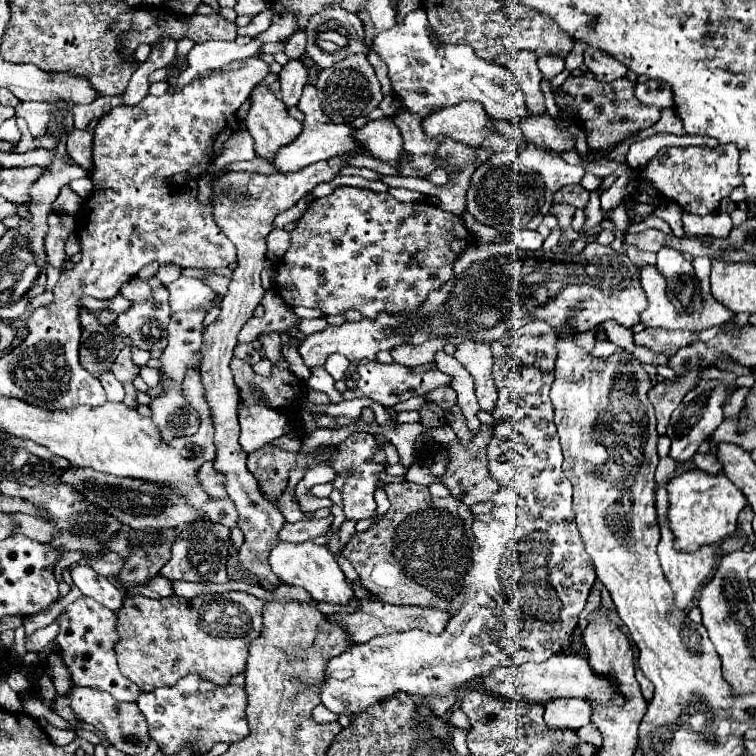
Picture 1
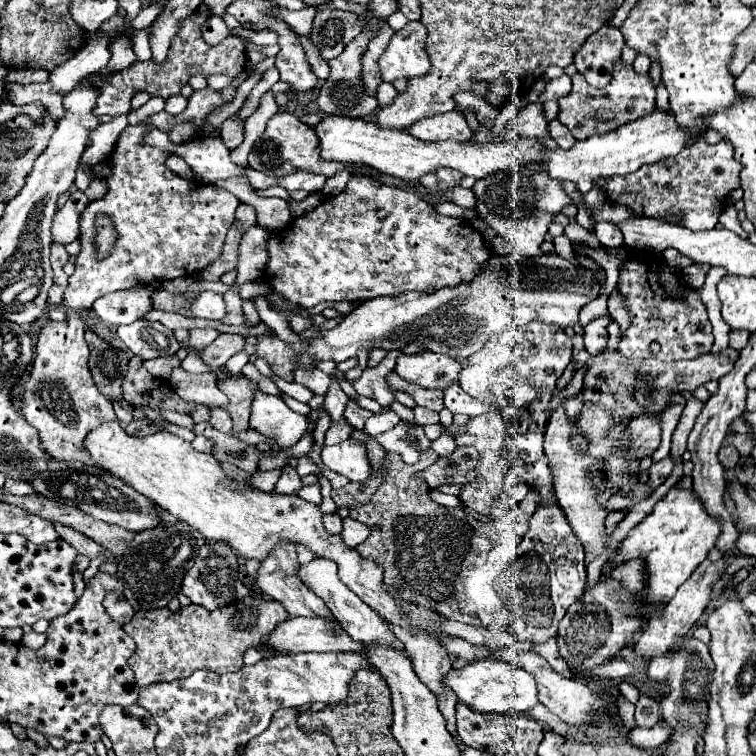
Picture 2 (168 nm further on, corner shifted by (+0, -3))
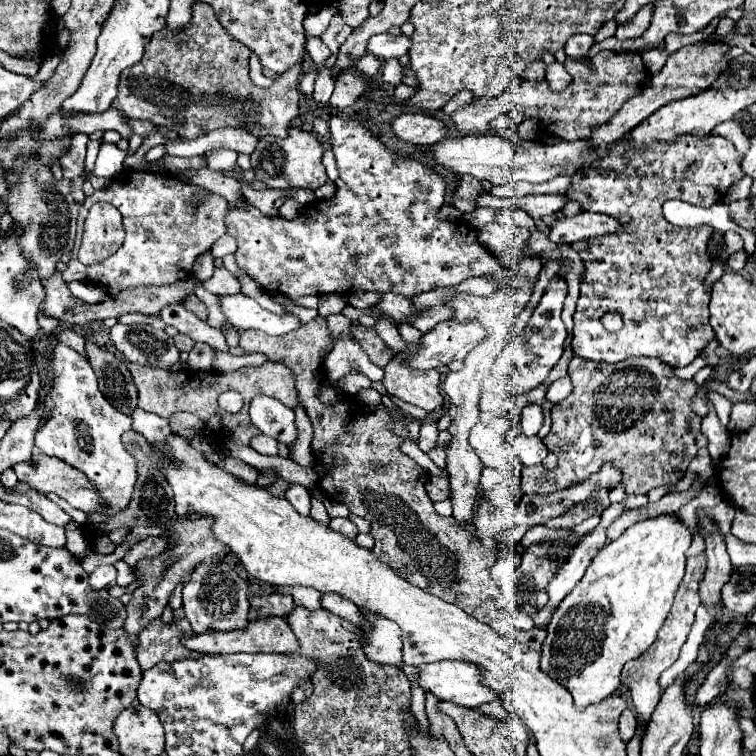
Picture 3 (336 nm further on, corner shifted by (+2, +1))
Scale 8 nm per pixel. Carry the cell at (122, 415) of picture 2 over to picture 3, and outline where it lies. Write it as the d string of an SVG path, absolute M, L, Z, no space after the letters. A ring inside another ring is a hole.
M136 408L132 414L132 428L140 434L144 434L144 438L152 444L152 442L160 442L160 438L166 438L168 434L172 434L168 420L150 412L144 412L140 408Z

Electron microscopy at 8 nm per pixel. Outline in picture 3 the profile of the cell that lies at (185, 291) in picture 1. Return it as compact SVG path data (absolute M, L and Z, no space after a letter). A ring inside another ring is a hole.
M244 294L220 296L218 304L220 304L226 320L240 332L244 332L248 328L258 328L270 336L280 336L280 334L288 334L300 326L296 316L292 316L292 314L276 316L276 314L264 310L262 306L258 306L252 298L244 296Z

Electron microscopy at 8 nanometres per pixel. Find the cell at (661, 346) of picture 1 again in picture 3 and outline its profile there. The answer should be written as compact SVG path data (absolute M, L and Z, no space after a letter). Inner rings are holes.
M704 136L680 138L676 146L652 146L652 150L632 150L628 158L608 156L596 162L596 166L588 166L588 170L580 170L580 174L572 176L568 198L580 202L582 210L610 214L624 222L624 230L590 240L590 248L580 254L586 264L586 278L580 286L580 298L574 312L572 350L576 356L610 364L622 362L624 358L632 356L652 356L676 368L688 366L708 346L708 342L714 340L716 334L712 332L712 326L708 322L710 286L704 284L704 278L712 268L706 244L714 230L672 226L662 216L662 204L672 198L702 208L720 202L724 198L724 192L728 192L728 188L744 176L740 170L740 162L742 154L734 148L730 140L722 136ZM606 312L618 312L624 318L624 328L614 334L606 334L604 328L600 328L600 318Z

